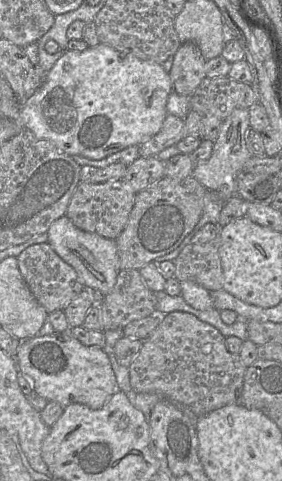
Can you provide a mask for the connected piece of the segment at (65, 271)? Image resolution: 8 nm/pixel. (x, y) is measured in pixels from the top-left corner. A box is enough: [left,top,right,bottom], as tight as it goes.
[17,243,85,313]

